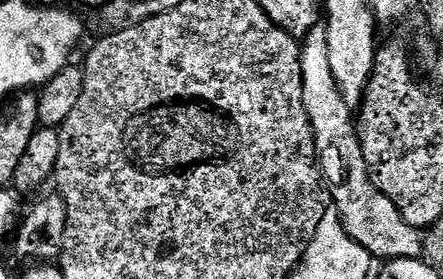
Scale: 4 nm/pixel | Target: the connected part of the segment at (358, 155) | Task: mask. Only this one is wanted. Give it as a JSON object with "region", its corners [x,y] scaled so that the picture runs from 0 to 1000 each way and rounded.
{"region":[[[718,90],[679,151],[677,287],[682,362],[704,452],[704,484],[713,498],[722,620],[781,835],[831,896],[844,928],[950,925],[957,907],[950,832],[926,810],[907,778],[898,735],[889,735],[889,720],[880,720],[880,706],[862,695],[840,656],[797,409],[745,262],[740,108],[734,93]]]}

